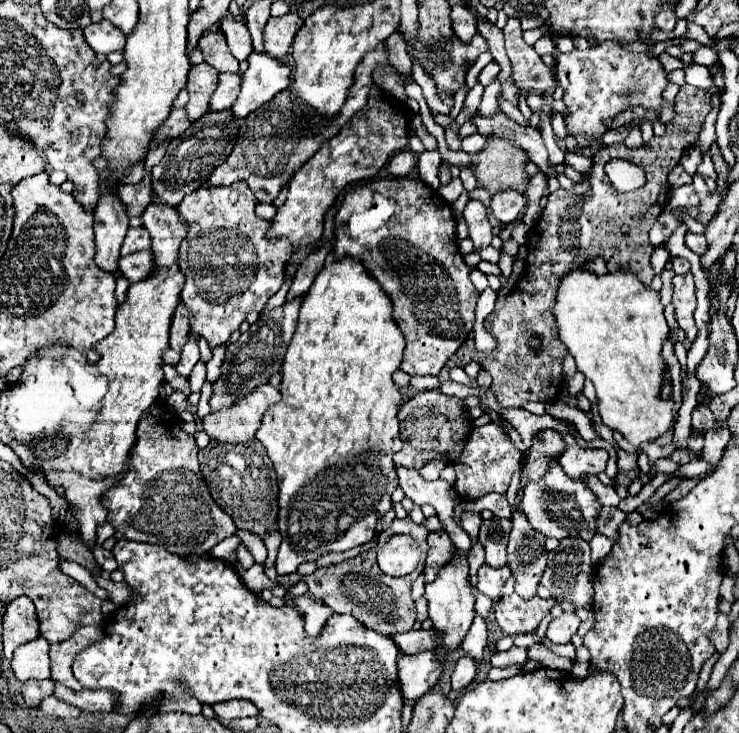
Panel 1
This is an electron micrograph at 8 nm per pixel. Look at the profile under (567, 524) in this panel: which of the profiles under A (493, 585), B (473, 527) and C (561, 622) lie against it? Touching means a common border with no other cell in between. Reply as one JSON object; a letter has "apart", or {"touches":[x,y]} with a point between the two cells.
{"A":"apart","B":"apart","C":"apart"}

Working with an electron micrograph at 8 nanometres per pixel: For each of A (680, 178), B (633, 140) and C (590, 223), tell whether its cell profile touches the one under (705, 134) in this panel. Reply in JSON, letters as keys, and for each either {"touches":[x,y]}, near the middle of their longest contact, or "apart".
{"A":"apart","B":"apart","C":{"touches":[706,116]}}

